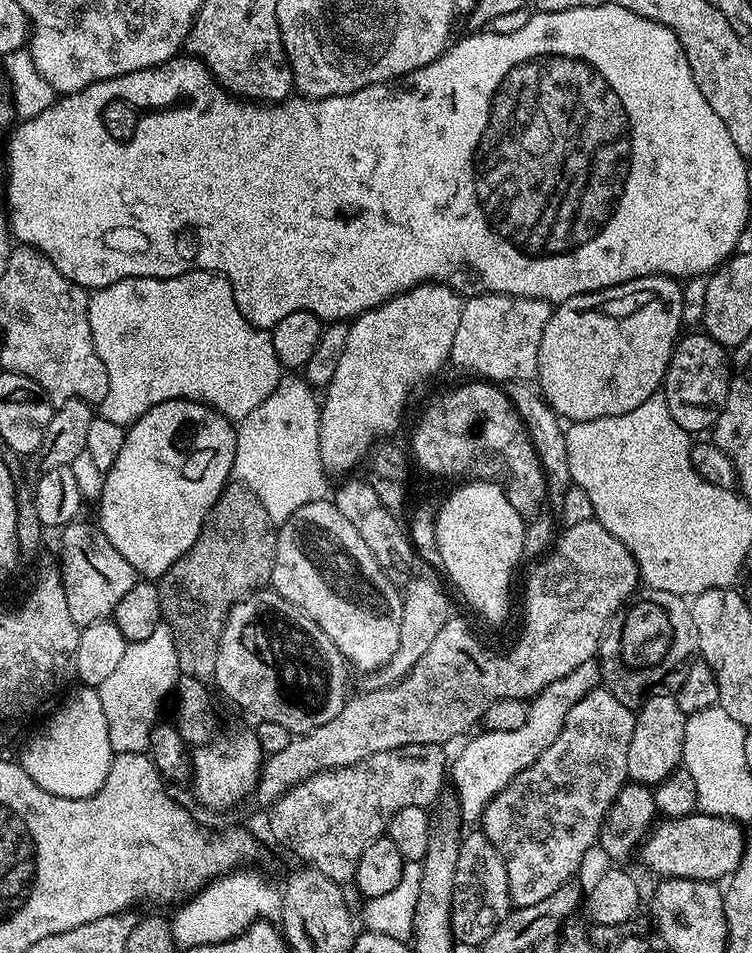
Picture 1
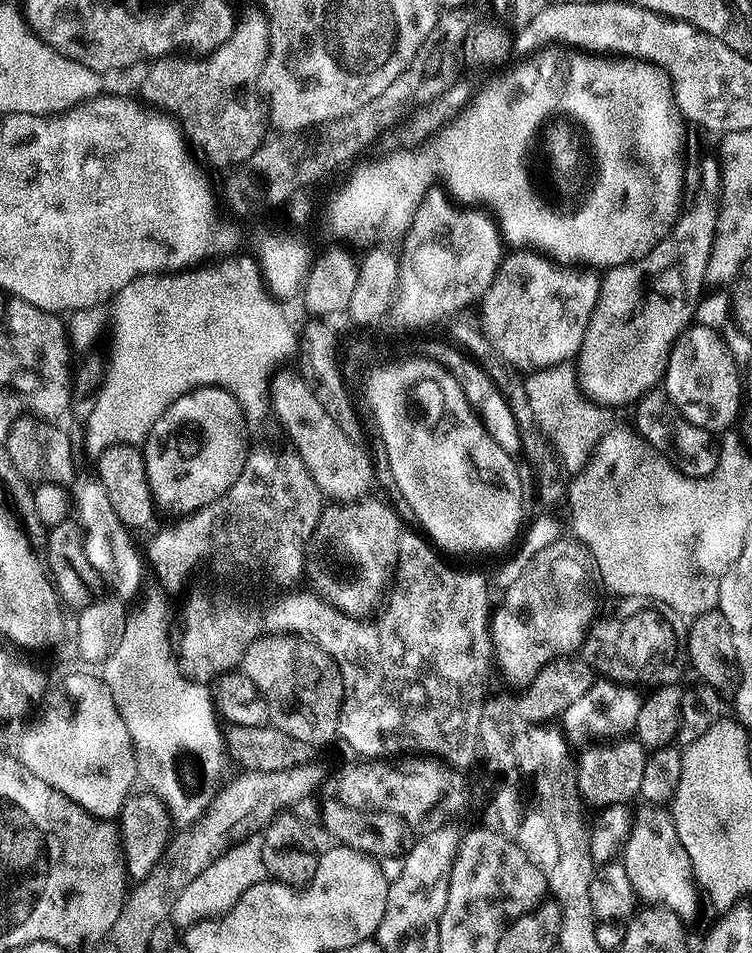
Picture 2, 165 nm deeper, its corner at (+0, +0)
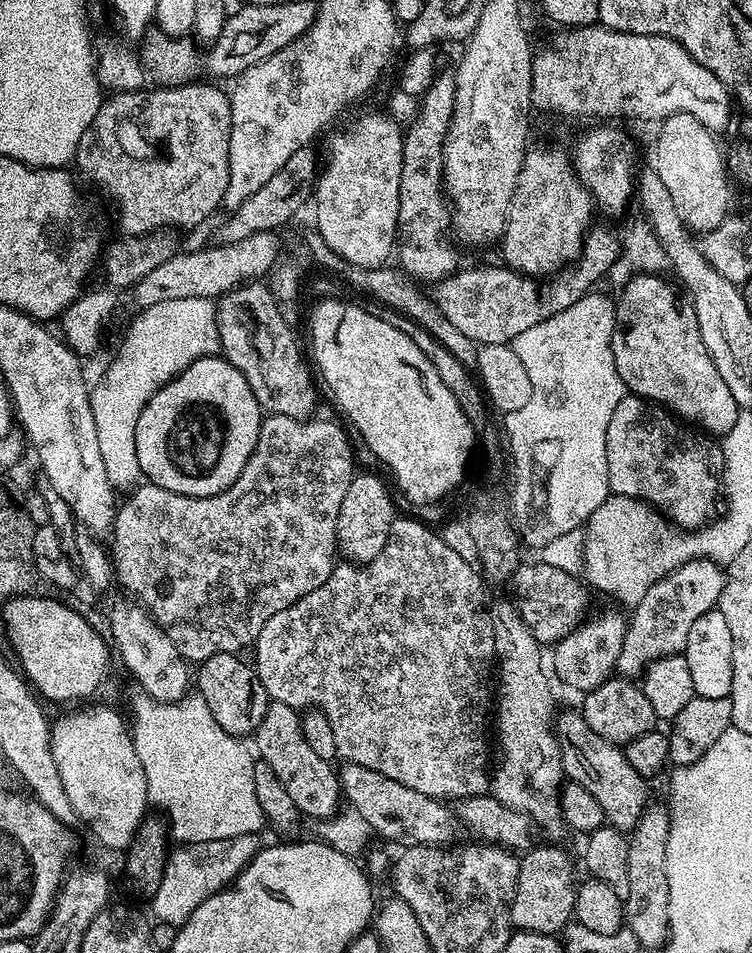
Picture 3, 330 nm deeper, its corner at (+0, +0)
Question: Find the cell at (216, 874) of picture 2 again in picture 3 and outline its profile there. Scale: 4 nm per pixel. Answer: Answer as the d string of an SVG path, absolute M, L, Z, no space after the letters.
M239 836L218 842L198 842L177 847L177 852L175 849L168 859L161 885L150 897L151 915L156 915L155 919L162 924L179 926L186 923L196 913L198 906L202 906L216 892L227 888L255 859L258 853L256 842L256 836Z

